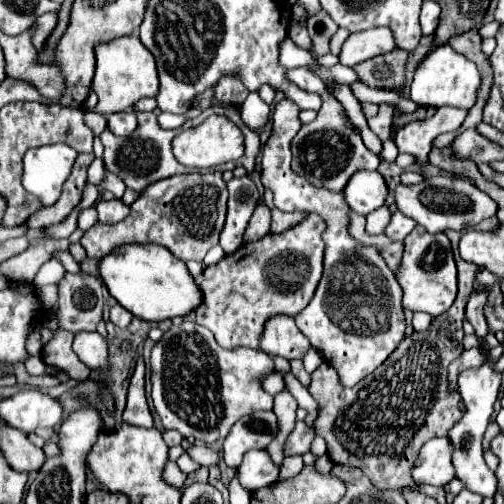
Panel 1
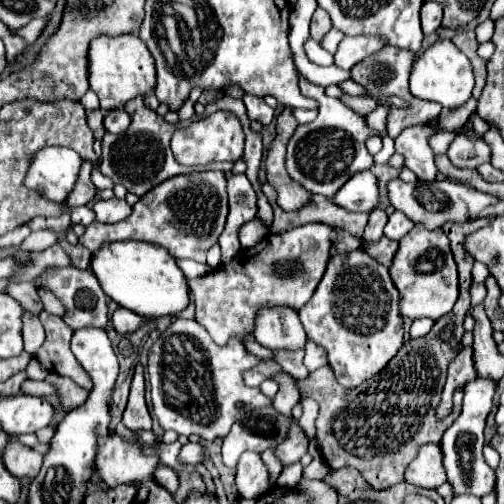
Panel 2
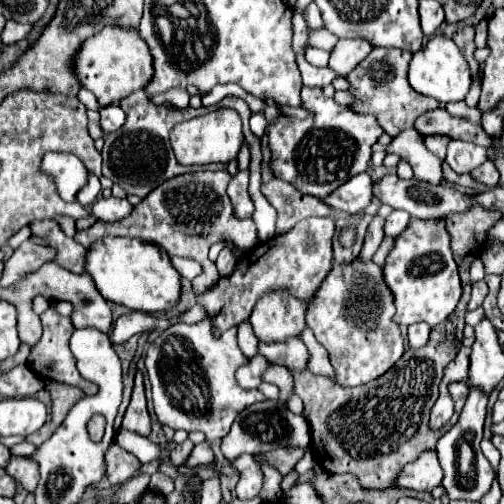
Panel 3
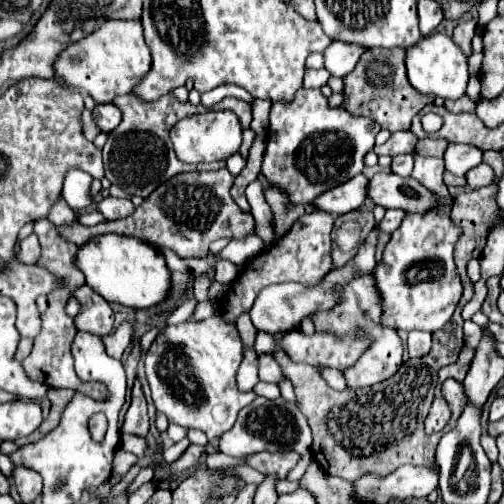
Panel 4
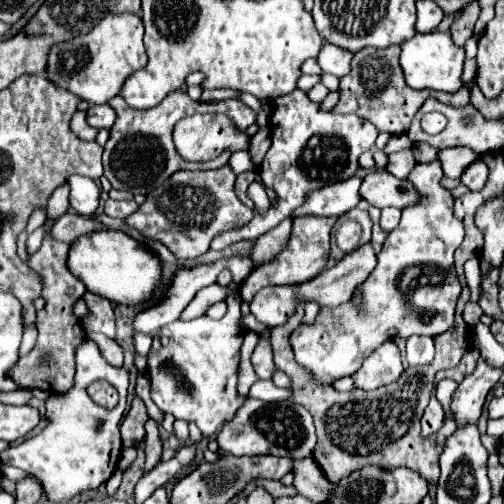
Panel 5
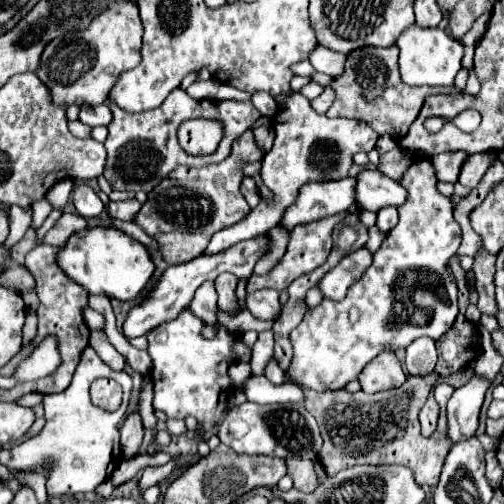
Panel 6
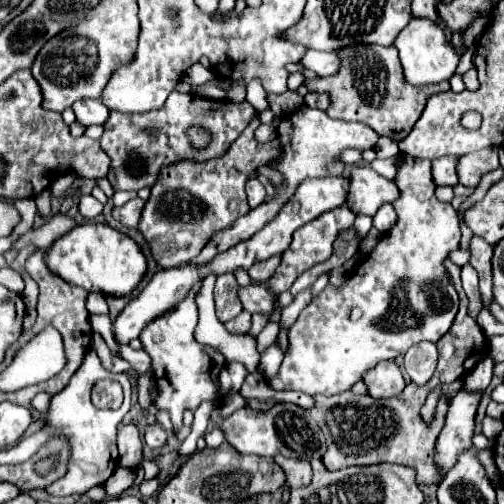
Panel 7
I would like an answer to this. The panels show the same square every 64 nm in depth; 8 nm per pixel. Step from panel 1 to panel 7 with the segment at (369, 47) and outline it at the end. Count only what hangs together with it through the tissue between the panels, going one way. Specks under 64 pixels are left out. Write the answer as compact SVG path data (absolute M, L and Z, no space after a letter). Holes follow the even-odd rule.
M308 50L302 64L316 72L318 76L332 76L338 72L340 68L340 58L338 54L332 54L332 52L320 52L320 50Z

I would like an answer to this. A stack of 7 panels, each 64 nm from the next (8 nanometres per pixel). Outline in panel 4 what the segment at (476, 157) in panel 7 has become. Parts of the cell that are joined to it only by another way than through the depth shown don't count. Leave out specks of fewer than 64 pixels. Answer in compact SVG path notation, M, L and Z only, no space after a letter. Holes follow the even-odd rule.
M482 162L480 166L472 168L472 172L468 172L466 178L468 178L468 186L474 190L474 188L482 188L482 186L492 184L496 176L494 176L494 170Z

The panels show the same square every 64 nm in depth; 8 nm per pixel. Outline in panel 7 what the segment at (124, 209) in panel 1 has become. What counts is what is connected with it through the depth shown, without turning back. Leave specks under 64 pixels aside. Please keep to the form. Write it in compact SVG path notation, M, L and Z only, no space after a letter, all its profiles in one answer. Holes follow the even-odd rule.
M134 198L134 200L126 202L124 206L114 206L112 208L112 216L118 222L122 222L126 228L138 228L142 208L144 208L144 202L140 198Z

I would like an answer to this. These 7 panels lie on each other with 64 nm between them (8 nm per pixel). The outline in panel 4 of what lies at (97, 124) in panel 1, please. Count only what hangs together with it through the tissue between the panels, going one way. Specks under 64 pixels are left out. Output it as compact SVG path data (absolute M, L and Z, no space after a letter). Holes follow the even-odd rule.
M84 110L82 120L84 120L84 136L88 136L88 140L94 140L94 138L100 134L100 128L98 128L96 122L94 122L92 110Z

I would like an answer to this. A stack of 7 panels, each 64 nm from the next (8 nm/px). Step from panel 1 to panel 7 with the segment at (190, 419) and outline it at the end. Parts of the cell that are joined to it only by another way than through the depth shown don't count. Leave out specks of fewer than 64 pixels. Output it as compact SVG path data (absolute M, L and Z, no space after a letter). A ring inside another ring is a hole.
M200 284L192 288L192 296L188 300L180 302L180 308L176 312L168 312L168 316L160 316L156 324L148 324L144 332L140 334L140 340L144 344L144 350L152 356L152 370L158 380L156 390L158 396L154 398L154 408L166 410L172 418L174 432L182 428L182 414L184 410L196 410L204 400L220 400L220 372L224 368L224 356L212 348L196 342L194 328L198 324L198 308L194 302L194 296L198 294Z

